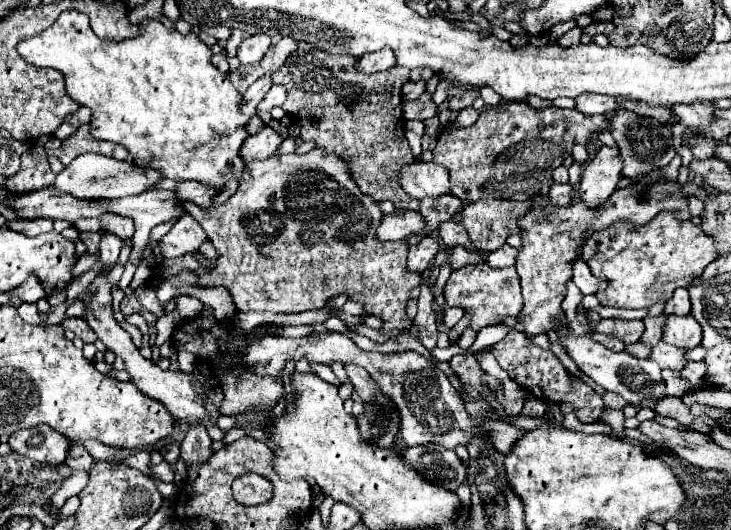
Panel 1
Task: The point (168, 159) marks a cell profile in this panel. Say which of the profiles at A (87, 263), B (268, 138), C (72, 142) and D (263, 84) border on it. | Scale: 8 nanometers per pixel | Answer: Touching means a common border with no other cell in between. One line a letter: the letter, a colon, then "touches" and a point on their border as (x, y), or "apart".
A: apart
B: touches (240, 150)
C: touches (99, 138)
D: touches (240, 105)

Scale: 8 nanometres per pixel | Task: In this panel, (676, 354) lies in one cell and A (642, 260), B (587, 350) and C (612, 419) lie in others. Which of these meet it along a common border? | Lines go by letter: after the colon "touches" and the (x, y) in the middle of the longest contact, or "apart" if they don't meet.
A: apart
B: touches (656, 363)
C: apart

